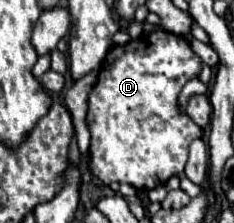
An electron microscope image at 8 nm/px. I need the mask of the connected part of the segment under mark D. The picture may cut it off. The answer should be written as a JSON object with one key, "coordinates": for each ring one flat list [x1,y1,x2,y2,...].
{"coordinates":[[169,31,143,33,139,39,131,39,127,45,113,45,101,65,99,79,89,93,87,127,91,133,89,145,89,169,91,173,109,185,111,181,129,183,139,191,149,191,163,185,169,177,183,173,187,163,189,143,203,135,203,131,189,119,175,113,175,97,189,79,201,73,203,63,191,45]]}

